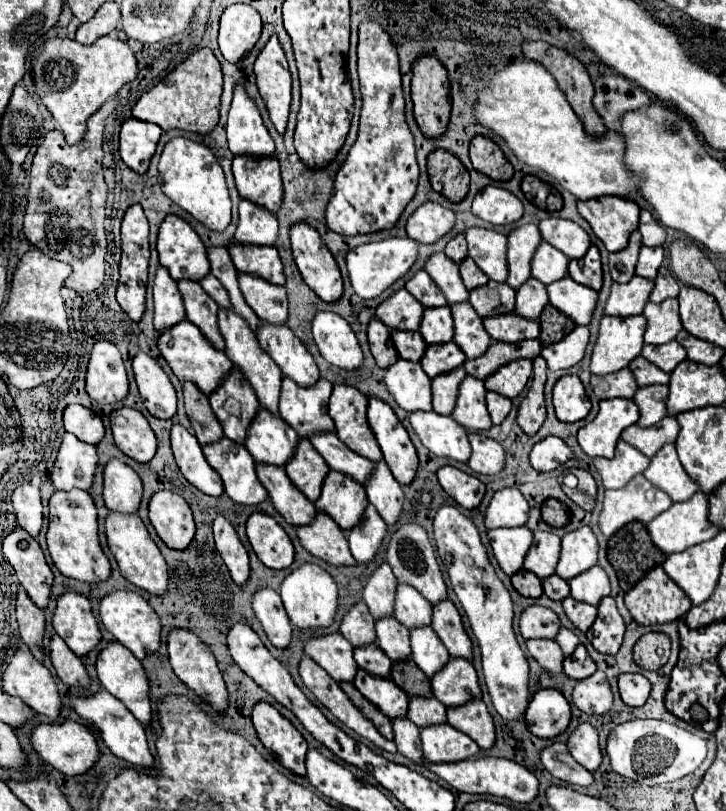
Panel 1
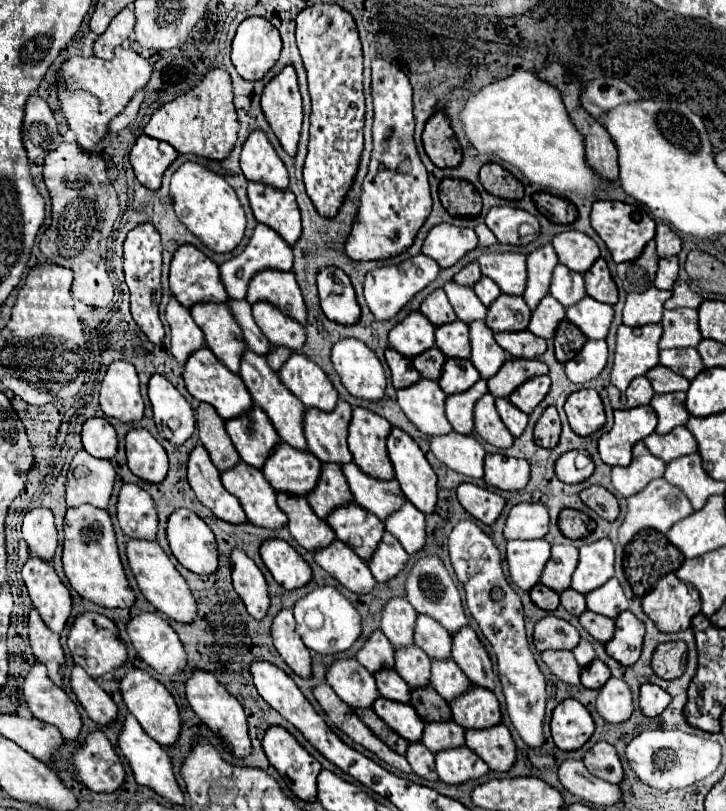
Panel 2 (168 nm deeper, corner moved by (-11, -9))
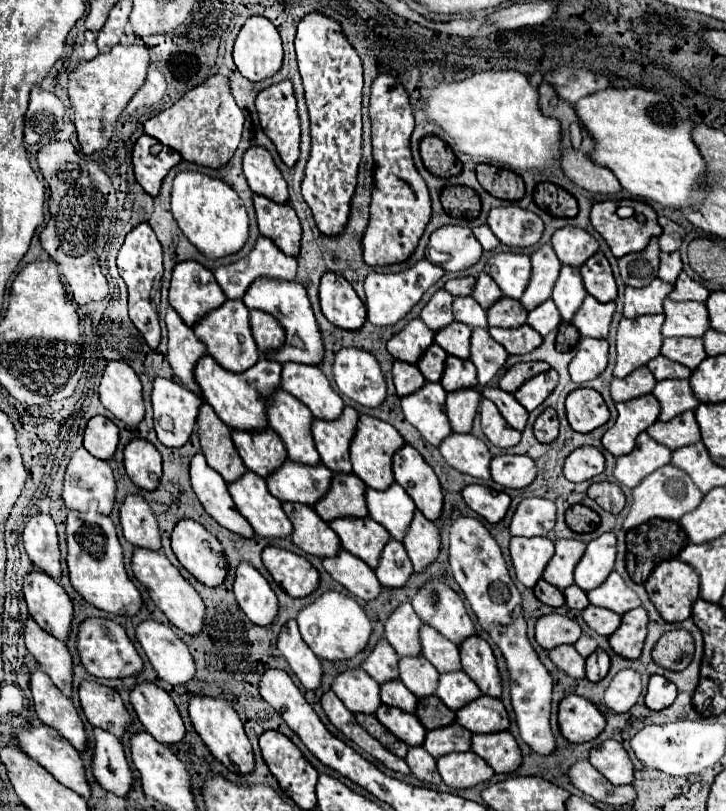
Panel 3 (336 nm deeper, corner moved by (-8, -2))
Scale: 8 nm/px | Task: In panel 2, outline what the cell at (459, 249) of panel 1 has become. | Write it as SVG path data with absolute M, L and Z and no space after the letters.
M472 262L472 264L464 266L464 268L454 276L454 282L460 284L460 286L472 288L480 278L482 278L482 274L480 274L480 268L478 268L478 262Z

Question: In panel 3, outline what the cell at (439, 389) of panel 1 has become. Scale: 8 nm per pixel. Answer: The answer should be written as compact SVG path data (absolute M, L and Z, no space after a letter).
M475 387L447 393L447 417L455 433L471 431L479 401L481 401L481 393Z

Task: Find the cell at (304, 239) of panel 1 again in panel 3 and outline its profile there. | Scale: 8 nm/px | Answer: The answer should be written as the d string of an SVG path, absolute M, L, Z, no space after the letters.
M325 273L321 277L319 301L323 315L341 329L359 329L365 323L365 305L349 285L349 281L337 273Z

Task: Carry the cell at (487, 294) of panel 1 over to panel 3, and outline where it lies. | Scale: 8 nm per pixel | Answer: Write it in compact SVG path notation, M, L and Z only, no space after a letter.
M501 297L487 309L489 327L519 327L527 321L527 309L511 297Z

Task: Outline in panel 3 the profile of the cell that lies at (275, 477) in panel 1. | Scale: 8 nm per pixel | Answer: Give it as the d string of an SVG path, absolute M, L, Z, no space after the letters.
M283 503L287 517L293 523L291 541L309 555L315 557L333 557L337 555L341 543L337 533L313 511L309 505L301 503Z

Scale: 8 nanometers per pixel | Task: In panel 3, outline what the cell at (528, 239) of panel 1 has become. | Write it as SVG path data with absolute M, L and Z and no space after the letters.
M547 243L539 247L535 253L531 253L531 265L533 265L531 279L521 297L521 303L527 307L527 311L531 311L533 307L541 305L547 297L551 297L551 289L553 283L557 281L561 261L555 255L553 247Z

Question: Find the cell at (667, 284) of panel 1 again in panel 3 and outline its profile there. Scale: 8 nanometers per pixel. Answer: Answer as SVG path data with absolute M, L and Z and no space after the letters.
M681 271L673 291L669 293L671 301L701 301L703 303L707 301L707 297L709 297L709 291L701 283L693 281L685 271Z

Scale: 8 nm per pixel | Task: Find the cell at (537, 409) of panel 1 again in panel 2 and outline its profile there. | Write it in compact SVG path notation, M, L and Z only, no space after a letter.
M548 406L544 410L544 414L540 416L536 428L534 428L534 438L536 438L536 444L542 446L542 448L554 448L558 444L558 438L560 438L560 418L558 418L558 412L554 406Z

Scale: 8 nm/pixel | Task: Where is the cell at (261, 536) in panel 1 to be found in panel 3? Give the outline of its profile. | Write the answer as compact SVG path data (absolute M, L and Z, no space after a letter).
M265 547L263 549L263 563L275 583L285 589L291 597L305 597L309 595L317 583L319 573L317 569L301 555L295 555L281 547Z

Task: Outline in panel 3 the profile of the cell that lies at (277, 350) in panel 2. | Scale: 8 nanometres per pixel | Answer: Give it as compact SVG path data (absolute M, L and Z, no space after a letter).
M203 355L195 365L195 381L201 389L201 397L209 403L215 413L231 427L231 429L263 429L267 427L265 419L265 401L279 387L281 363L259 359L249 371L241 375L233 375L225 371L211 355Z

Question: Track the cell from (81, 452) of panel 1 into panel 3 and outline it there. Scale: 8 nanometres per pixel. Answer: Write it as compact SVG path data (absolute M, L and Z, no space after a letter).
M79 447L67 463L63 501L69 509L77 509L81 513L85 513L89 509L97 509L99 513L109 515L113 509L113 501L115 501L115 479L113 479L113 471L111 471L109 463L93 457L85 447Z

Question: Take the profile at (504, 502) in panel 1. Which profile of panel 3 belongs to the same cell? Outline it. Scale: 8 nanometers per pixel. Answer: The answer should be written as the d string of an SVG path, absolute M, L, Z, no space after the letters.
M541 497L523 499L511 519L511 535L547 535L555 525L555 503Z

